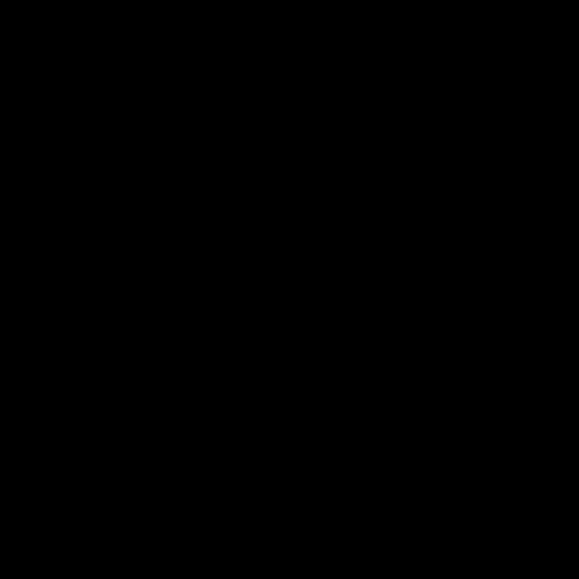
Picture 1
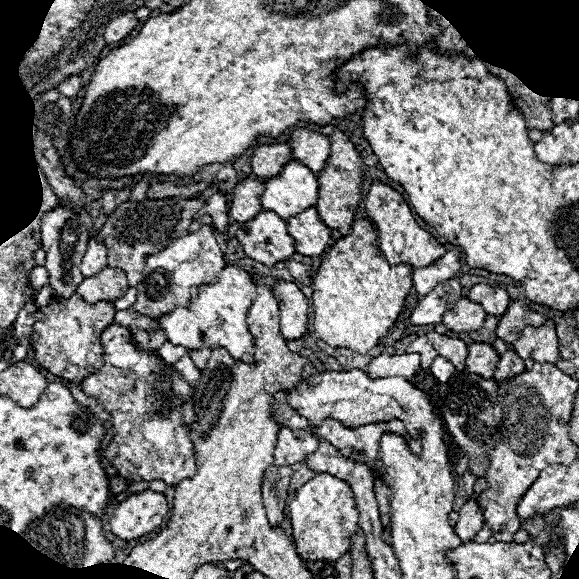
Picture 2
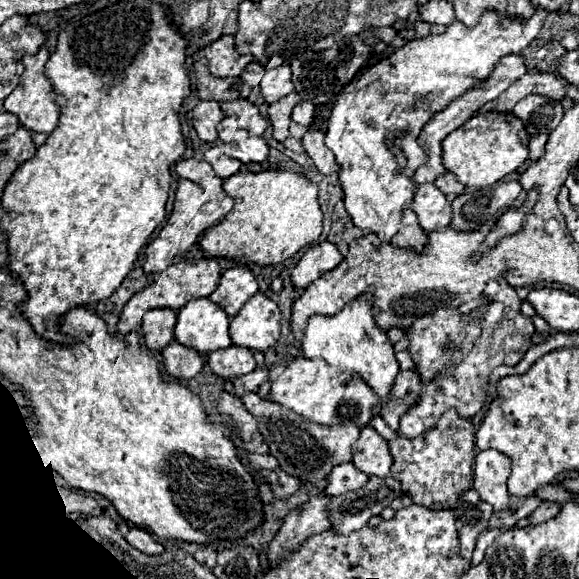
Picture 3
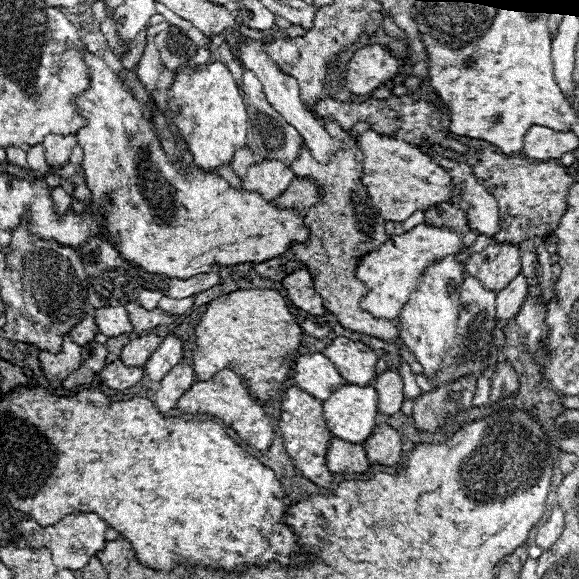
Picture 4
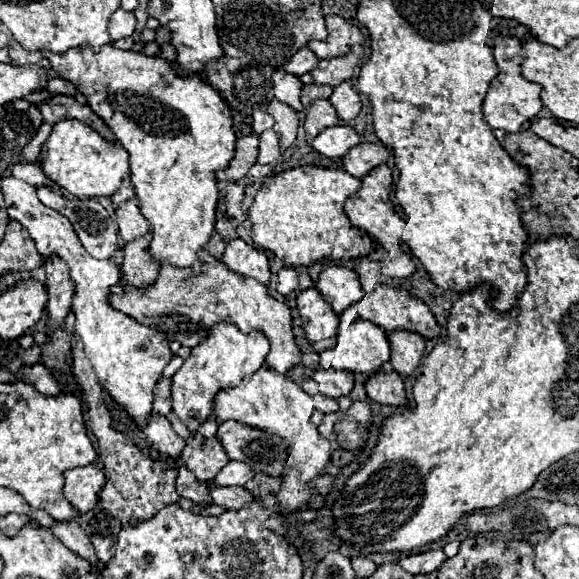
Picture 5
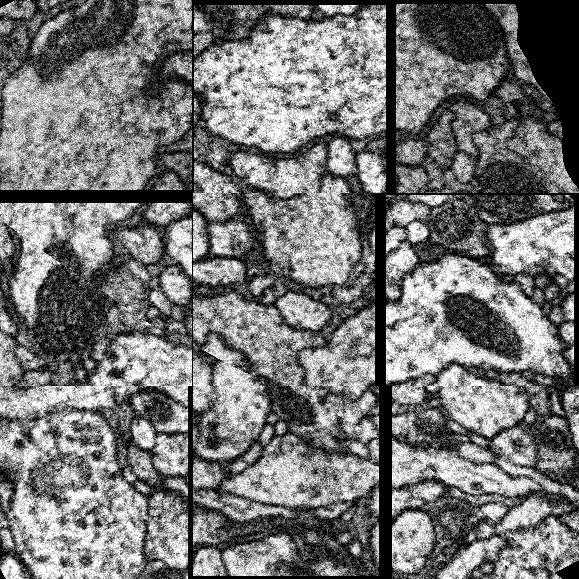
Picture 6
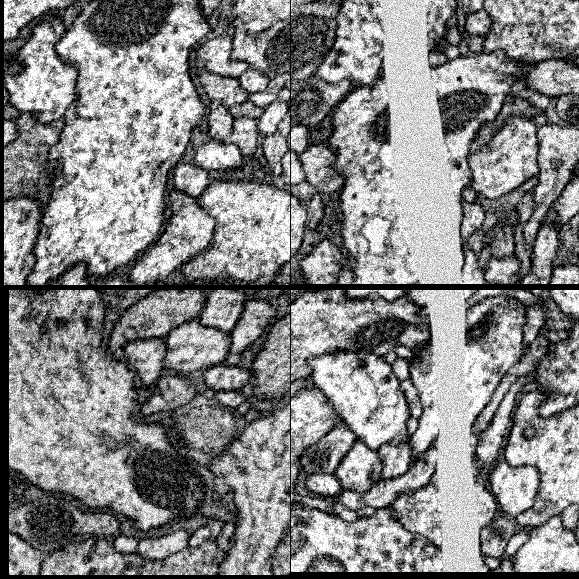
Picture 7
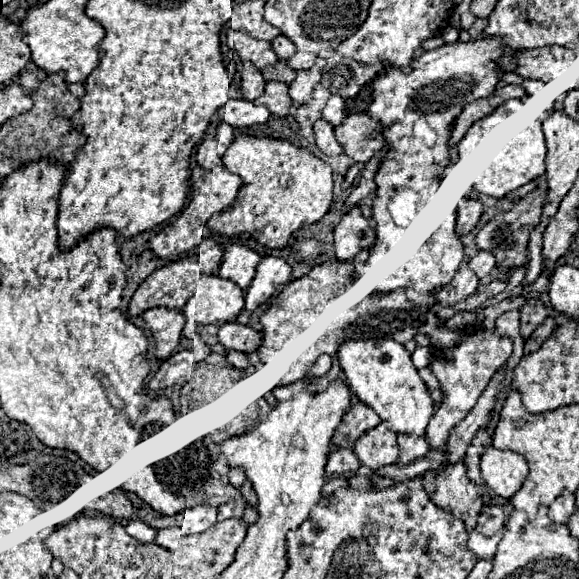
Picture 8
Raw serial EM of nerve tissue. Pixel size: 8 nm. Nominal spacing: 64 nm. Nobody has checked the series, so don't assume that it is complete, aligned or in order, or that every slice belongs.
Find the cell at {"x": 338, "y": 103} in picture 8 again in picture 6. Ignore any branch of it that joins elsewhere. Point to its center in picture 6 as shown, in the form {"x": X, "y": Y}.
{"x": 417, "y": 232}

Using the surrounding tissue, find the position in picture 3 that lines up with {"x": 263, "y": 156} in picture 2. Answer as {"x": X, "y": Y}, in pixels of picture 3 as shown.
{"x": 182, "y": 364}

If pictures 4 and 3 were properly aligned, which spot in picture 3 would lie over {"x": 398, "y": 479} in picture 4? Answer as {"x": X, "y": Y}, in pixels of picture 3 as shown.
{"x": 153, "y": 383}

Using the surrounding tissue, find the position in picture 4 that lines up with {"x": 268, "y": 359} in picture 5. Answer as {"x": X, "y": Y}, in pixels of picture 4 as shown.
{"x": 395, "y": 319}

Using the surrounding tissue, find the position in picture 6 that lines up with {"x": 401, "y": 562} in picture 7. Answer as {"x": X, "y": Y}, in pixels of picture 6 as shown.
{"x": 116, "y": 536}

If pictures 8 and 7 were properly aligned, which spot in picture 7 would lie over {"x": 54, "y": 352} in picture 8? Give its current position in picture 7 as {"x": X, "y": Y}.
{"x": 33, "y": 396}

